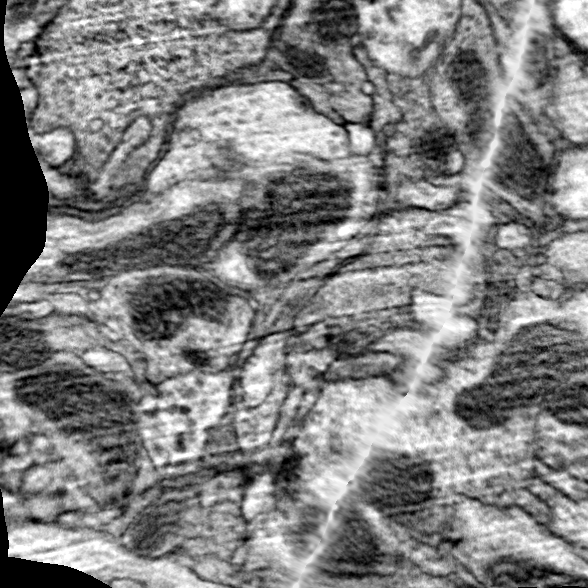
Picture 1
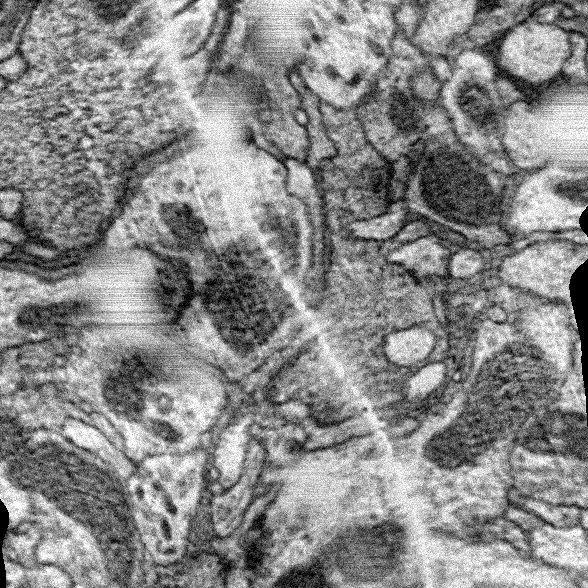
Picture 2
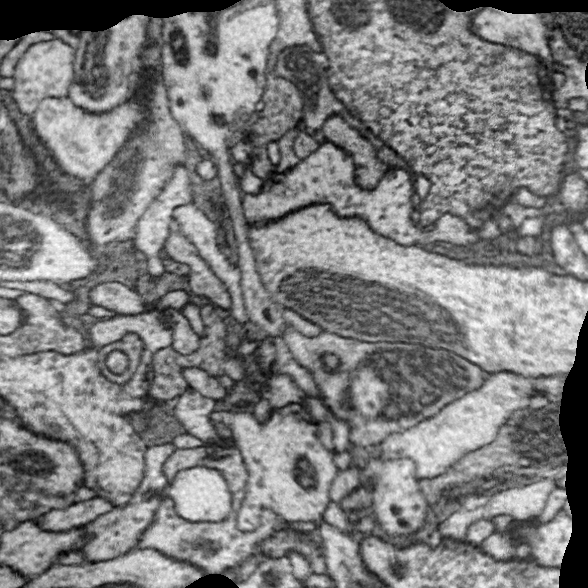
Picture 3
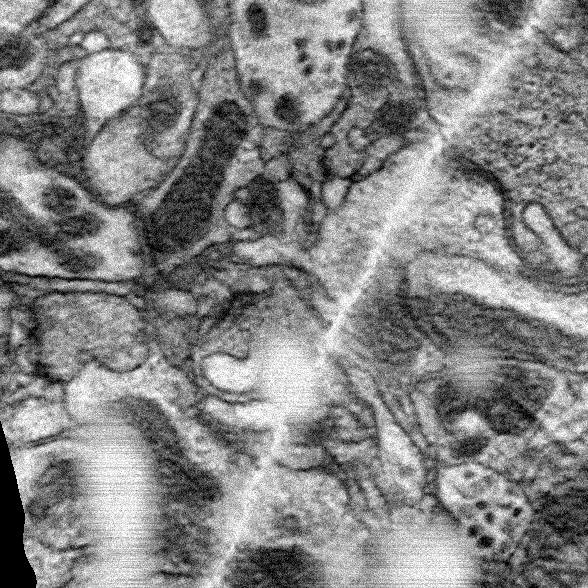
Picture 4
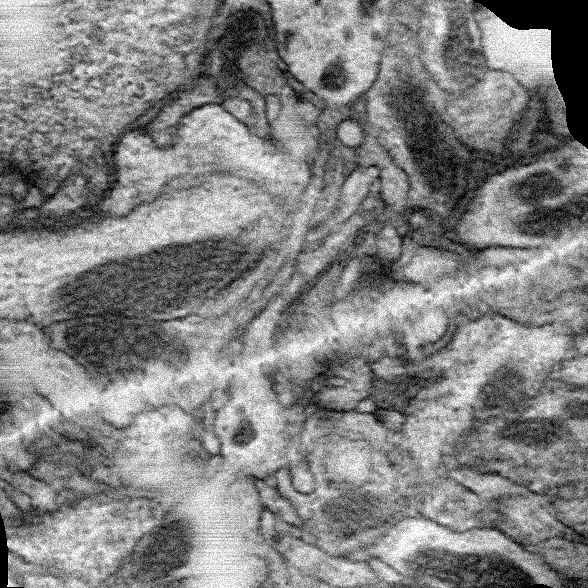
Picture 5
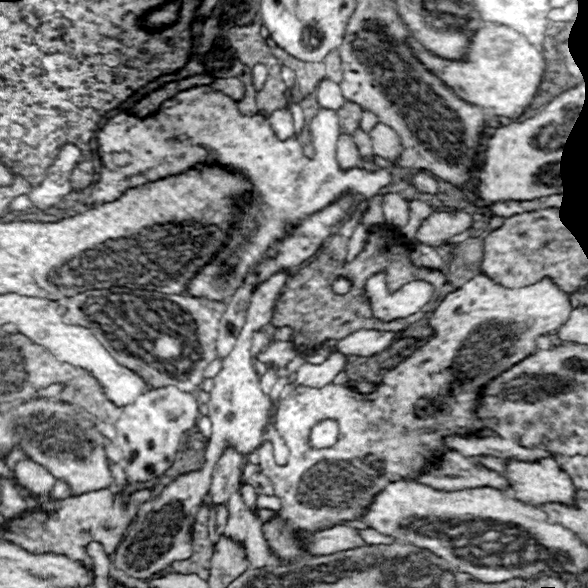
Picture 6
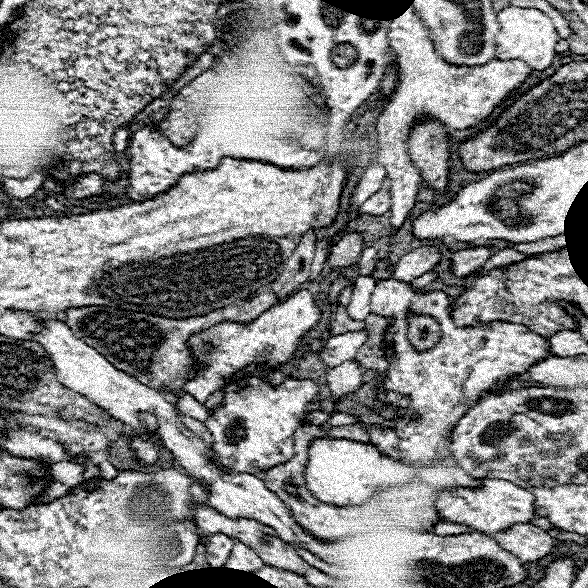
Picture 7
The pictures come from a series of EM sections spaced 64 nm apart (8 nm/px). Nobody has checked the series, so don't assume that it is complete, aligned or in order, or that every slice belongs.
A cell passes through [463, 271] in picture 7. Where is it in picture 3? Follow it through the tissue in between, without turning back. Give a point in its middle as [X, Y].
[50, 290]

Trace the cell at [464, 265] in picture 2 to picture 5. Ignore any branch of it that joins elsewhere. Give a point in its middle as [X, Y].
[427, 264]

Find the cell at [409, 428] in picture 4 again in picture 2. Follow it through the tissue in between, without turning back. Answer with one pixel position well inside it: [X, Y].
[162, 502]

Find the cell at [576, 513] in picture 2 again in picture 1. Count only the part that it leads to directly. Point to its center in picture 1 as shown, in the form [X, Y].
[566, 485]

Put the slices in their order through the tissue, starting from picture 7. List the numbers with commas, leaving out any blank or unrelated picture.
7, 3, 5, 6, 4, 1, 2

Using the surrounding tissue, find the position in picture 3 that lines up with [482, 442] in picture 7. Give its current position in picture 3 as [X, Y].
[58, 473]

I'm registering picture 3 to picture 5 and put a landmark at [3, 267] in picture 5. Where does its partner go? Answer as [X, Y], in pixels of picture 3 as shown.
[526, 314]

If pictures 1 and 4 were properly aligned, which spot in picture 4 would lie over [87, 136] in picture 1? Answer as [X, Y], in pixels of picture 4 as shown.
[587, 222]

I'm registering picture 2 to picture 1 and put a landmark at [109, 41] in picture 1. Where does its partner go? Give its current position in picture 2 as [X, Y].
[48, 115]

